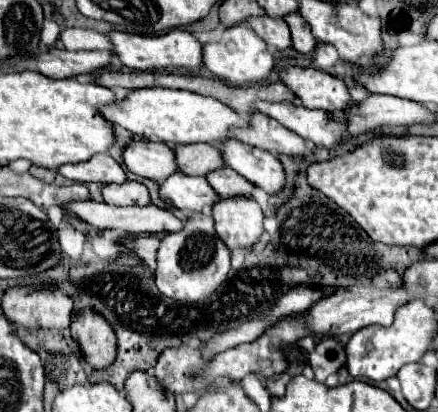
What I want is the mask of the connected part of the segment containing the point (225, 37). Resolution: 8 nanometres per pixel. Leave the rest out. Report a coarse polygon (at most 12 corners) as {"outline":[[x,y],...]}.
{"outline":[[224,28],[204,66],[228,84],[258,84],[274,58],[252,28]]}

